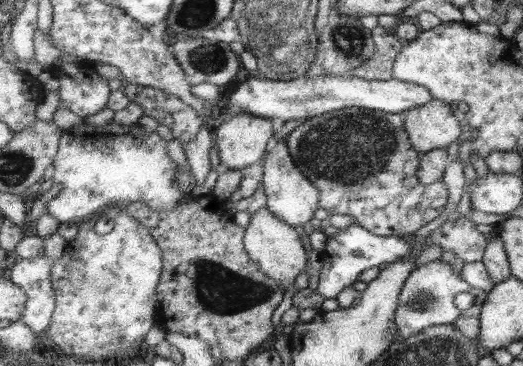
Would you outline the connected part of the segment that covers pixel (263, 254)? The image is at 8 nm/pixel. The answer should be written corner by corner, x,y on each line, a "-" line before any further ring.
265,206
252,214
251,225
245,229
245,249
265,275
277,279
281,288
289,291
291,285
295,288
295,279
307,269
307,248
303,238
295,231
295,226
285,223

